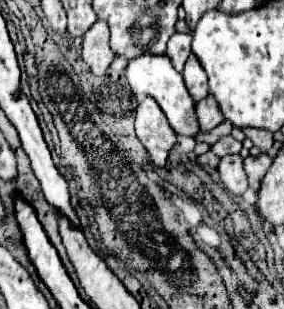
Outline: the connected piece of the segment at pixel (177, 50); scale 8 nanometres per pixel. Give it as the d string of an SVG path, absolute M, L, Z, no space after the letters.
M173 34L167 42L167 56L171 58L177 72L183 72L189 54L191 54L191 34Z

